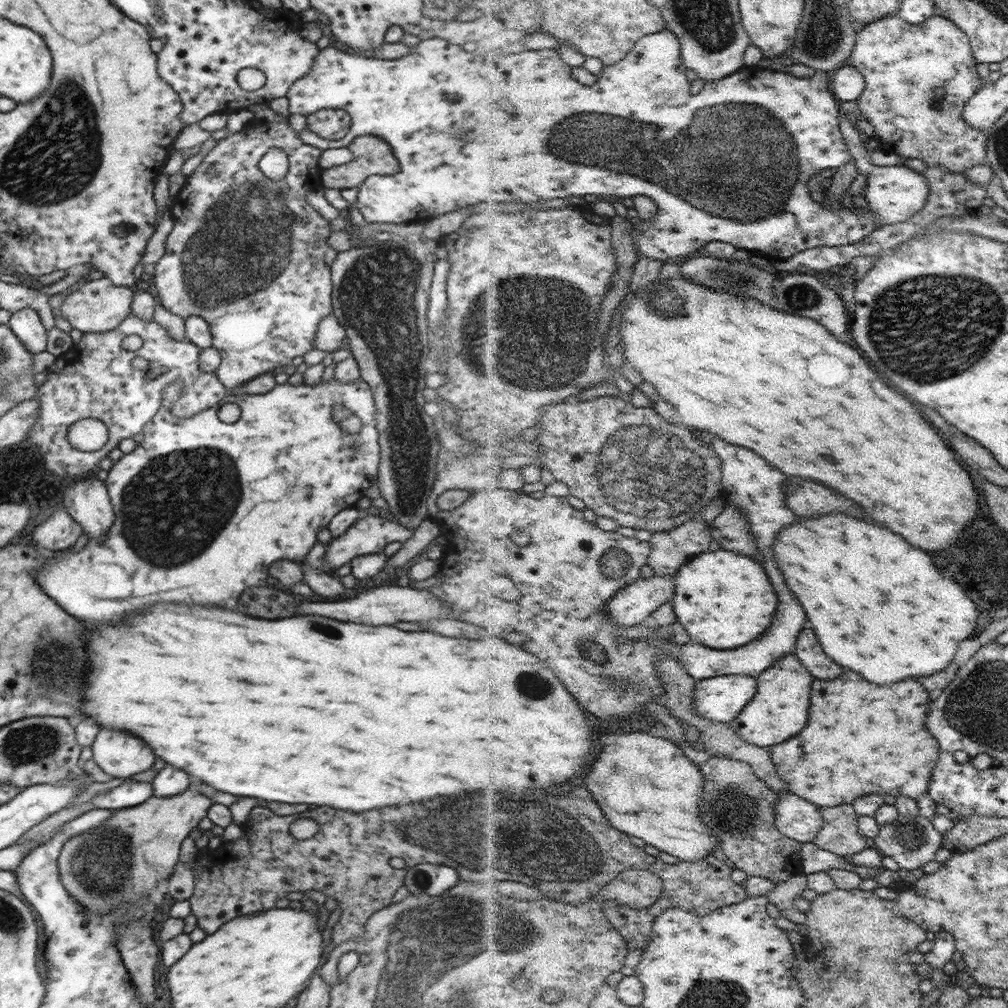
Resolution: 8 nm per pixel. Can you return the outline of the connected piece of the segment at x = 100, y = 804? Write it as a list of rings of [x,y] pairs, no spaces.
[[[124,782],[104,795],[93,798],[94,809],[116,812],[120,809],[138,806],[152,797],[152,783]]]

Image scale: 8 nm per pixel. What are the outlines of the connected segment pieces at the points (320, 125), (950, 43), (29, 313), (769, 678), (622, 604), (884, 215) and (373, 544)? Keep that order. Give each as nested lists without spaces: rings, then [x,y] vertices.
[[[322,109],[308,114],[307,128],[318,137],[339,141],[348,131],[351,118],[345,110]]]
[[[894,14],[872,24],[861,25],[859,41],[850,64],[857,66],[867,78],[866,90],[858,101],[859,109],[875,126],[885,149],[899,156],[922,158],[928,166],[940,165],[950,172],[965,173],[983,164],[987,156],[989,133],[971,126],[964,118],[964,112],[967,103],[987,81],[980,79],[970,39],[955,22],[940,15],[932,15],[927,21],[916,25],[900,14]]]
[[[24,308],[12,314],[7,325],[23,346],[32,354],[47,350],[47,331],[39,315],[30,308]]]
[[[797,653],[787,654],[759,676],[759,693],[732,725],[748,742],[767,748],[794,738],[810,722],[815,679],[815,674],[812,674]]]
[[[672,576],[640,579],[609,602],[609,615],[624,628],[646,625],[661,606],[675,599],[676,582],[677,578]]]
[[[842,113],[841,126],[853,158],[858,161],[861,173],[869,176],[869,185],[865,195],[870,207],[879,216],[881,227],[884,225],[895,225],[897,222],[906,222],[915,214],[927,208],[931,187],[928,184],[928,177],[925,174],[920,174],[920,172],[908,168],[905,164],[883,167],[876,166],[874,160],[872,160],[872,156],[870,156],[870,152],[868,152],[868,146],[862,140],[858,124],[848,114]]]
[[[386,513],[368,515],[358,519],[342,536],[333,538],[327,543],[323,560],[329,570],[351,562],[362,554],[383,552],[390,542],[408,540],[413,532],[400,523],[394,523]]]

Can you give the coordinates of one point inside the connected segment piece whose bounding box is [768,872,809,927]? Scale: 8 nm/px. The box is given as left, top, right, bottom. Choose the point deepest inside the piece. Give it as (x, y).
(786, 893)

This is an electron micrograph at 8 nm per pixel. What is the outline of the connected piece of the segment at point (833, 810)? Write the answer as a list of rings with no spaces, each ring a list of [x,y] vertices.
[[[852,804],[822,807],[822,815],[826,823],[815,844],[846,858],[868,849],[868,837],[860,830],[860,816]]]

